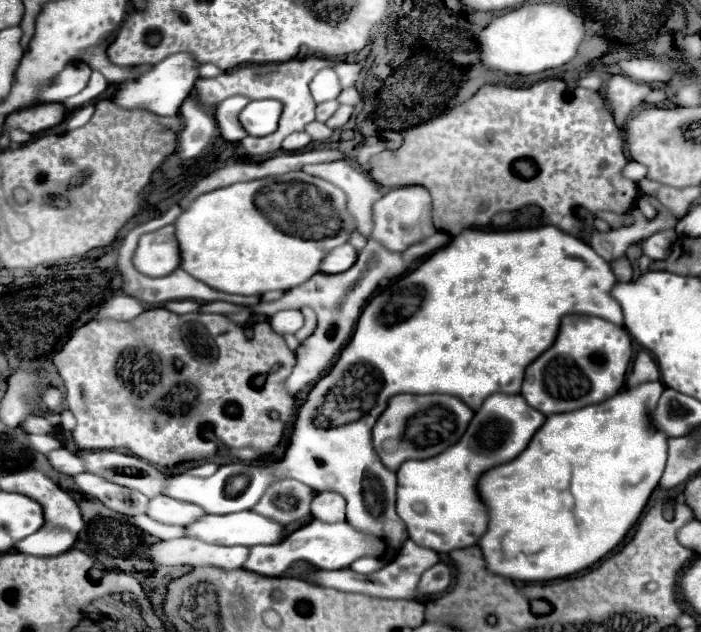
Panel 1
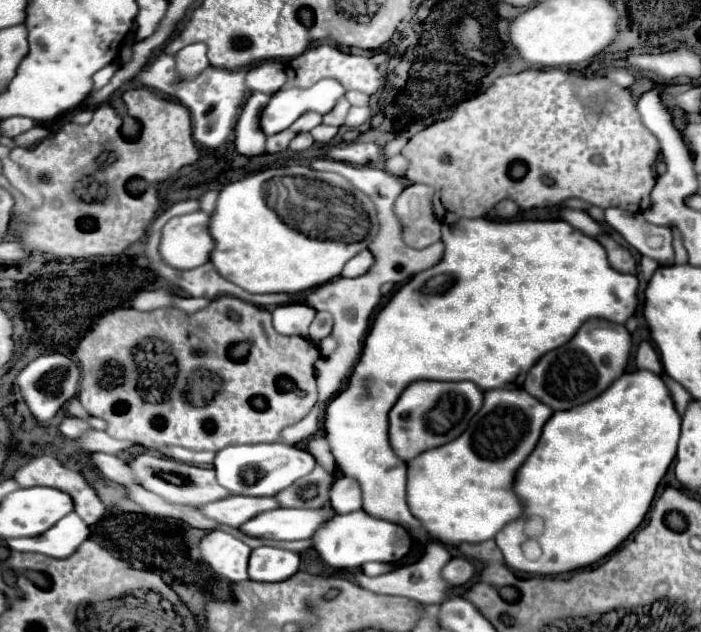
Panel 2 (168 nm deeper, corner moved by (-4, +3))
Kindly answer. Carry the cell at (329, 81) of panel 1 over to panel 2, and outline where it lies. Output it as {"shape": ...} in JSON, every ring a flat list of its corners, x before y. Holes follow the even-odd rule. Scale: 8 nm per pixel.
{"shape":[[321,79,311,89,281,89,271,95,269,103,261,111,261,131,265,135,279,133,307,111,317,111,325,115,343,95,343,85,333,79]]}

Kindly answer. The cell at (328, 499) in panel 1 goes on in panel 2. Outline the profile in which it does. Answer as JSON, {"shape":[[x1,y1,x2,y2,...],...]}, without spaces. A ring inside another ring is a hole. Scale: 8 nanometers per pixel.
{"shape":[[339,477,331,489,331,507,337,513,351,513,361,509,361,489,355,479]]}

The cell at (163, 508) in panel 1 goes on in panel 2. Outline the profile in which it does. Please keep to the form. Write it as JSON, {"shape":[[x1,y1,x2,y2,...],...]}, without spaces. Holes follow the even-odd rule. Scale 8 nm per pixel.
{"shape":[[225,497,221,501,213,501,211,505,201,505,195,509,221,525,237,527,247,519,255,517,257,513,267,509,277,509,277,507,279,505,275,497]]}

